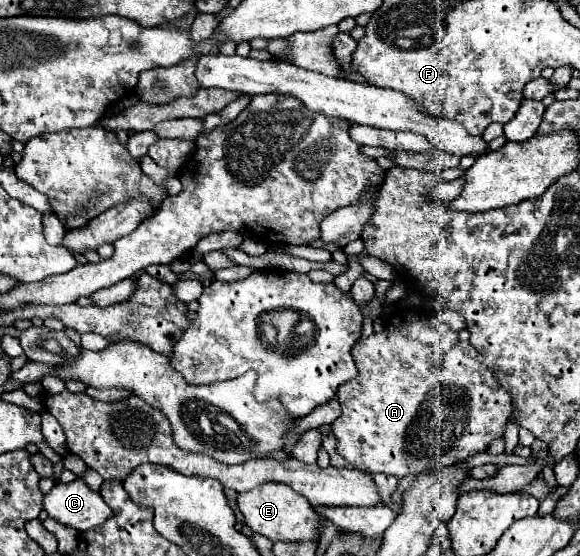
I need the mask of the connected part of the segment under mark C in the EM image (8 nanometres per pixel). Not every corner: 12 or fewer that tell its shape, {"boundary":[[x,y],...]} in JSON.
{"boundary":[[82,479],[56,483],[44,511],[76,531],[112,515]]}

